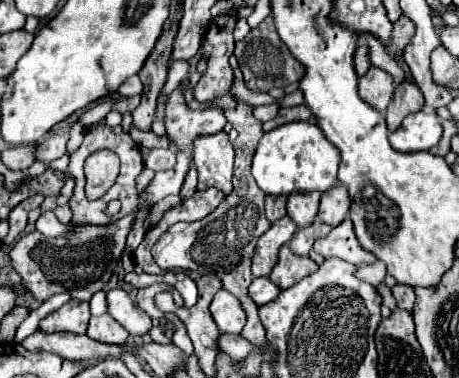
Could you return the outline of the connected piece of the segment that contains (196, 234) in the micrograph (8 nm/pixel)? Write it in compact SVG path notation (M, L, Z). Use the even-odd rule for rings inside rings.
M234 99L236 107L234 109L222 109L228 123L238 131L238 137L234 139L234 151L236 151L236 161L234 161L234 191L222 201L220 209L212 211L208 217L192 223L176 223L172 225L152 247L152 257L158 263L160 269L184 269L184 271L196 271L196 273L206 273L206 275L216 275L222 283L224 289L236 295L246 311L246 325L242 329L242 337L248 337L250 343L254 345L264 345L266 343L266 333L258 317L258 305L250 299L248 295L248 285L252 283L252 273L250 273L250 261L252 261L252 251L256 247L258 237L268 229L268 219L264 215L264 191L256 185L254 177L250 175L250 163L254 157L254 149L264 135L262 123L254 119L252 115L252 105Z

